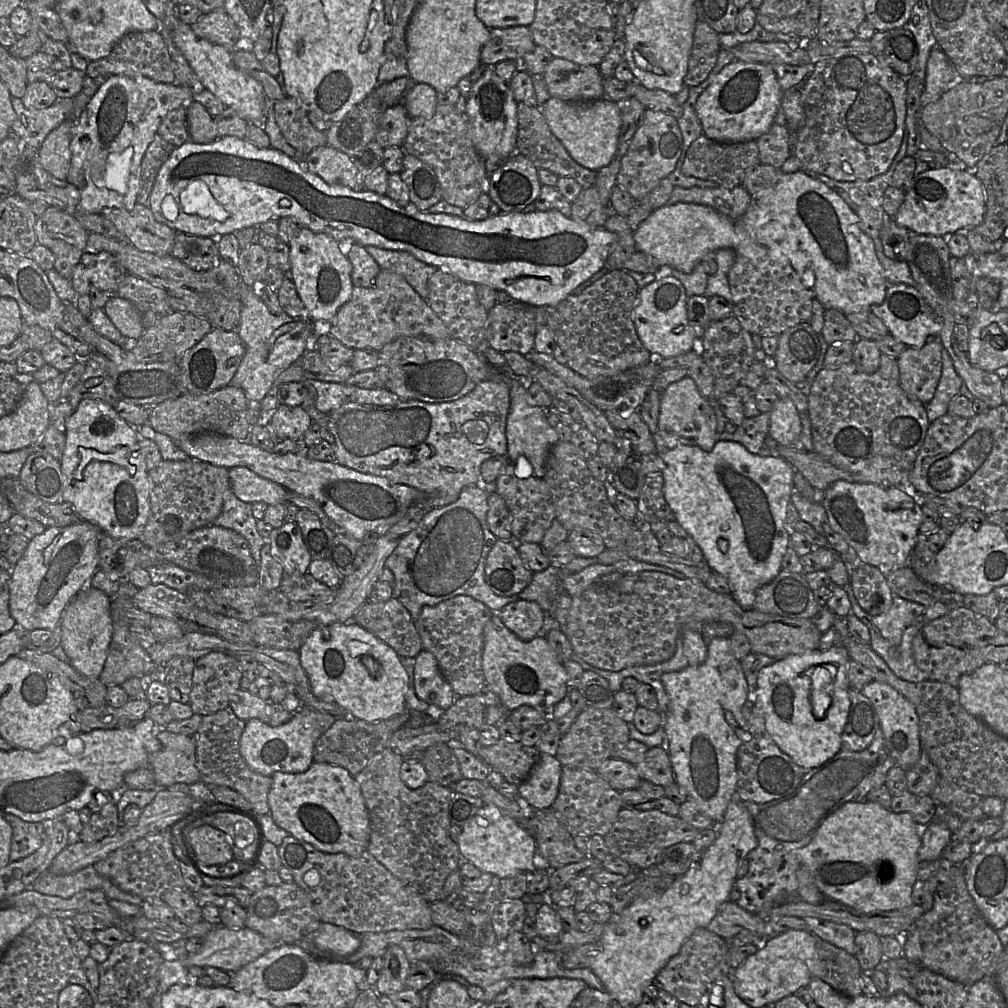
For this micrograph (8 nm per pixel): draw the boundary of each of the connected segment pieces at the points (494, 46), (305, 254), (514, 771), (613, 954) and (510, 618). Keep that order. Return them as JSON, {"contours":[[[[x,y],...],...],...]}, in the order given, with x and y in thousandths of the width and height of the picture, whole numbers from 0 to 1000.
{"contours":[[[[524,26],[486,29],[486,39],[479,46],[475,65],[463,77],[472,81],[480,72],[481,65],[491,65],[500,60],[513,60],[529,51],[532,43]]],[[[304,225],[298,226],[286,244],[288,269],[285,273],[293,283],[304,314],[310,319],[327,320],[335,307],[347,297],[351,286],[349,263],[343,255],[344,247],[325,233]]],[[[497,731],[489,739],[478,740],[474,751],[490,765],[495,766],[502,775],[517,779],[526,772],[529,763],[537,753],[537,746],[531,740],[522,740],[517,735],[506,735]]],[[[732,792],[727,793],[723,797],[716,815],[714,817],[711,817],[710,820],[712,826],[710,833],[698,846],[695,846],[695,851],[690,857],[685,860],[678,868],[671,869],[669,875],[659,884],[648,889],[633,889],[624,899],[622,899],[618,903],[615,908],[610,909],[605,915],[600,917],[599,924],[594,932],[594,943],[590,948],[586,949],[586,952],[584,953],[584,958],[579,960],[584,960],[585,962],[587,962],[597,974],[598,980],[617,997],[625,997],[628,999],[633,998],[638,993],[639,980],[643,976],[648,975],[648,972],[653,966],[653,964],[662,956],[662,954],[669,947],[673,945],[675,939],[680,935],[680,933],[683,932],[691,921],[701,921],[702,917],[710,908],[714,897],[724,893],[723,891],[725,883],[729,878],[730,872],[732,871],[732,862],[736,854],[743,847],[743,845],[751,840],[752,833],[748,825],[746,812],[741,802],[739,801],[738,796],[734,795]]],[[[521,594],[506,597],[496,606],[489,606],[500,620],[518,635],[527,635],[539,622],[539,609],[534,598]]]]}

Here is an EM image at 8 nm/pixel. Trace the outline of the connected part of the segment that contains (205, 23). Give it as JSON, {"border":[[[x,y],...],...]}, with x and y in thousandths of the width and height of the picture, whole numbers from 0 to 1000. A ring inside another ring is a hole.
{"border":[[[223,9],[200,14],[190,29],[197,37],[229,49],[238,38],[236,26]]]}

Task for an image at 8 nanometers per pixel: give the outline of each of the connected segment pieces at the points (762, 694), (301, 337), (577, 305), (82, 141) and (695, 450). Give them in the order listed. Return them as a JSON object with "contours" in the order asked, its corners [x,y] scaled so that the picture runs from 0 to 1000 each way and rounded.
{"contours":[[[[836,641],[825,645],[810,644],[771,654],[752,668],[751,680],[746,687],[751,707],[758,711],[760,723],[775,745],[800,764],[816,758],[836,743],[834,730],[843,702],[842,656],[842,649]]],[[[243,285],[238,299],[239,312],[234,329],[242,341],[243,349],[228,382],[238,385],[247,400],[257,400],[268,390],[275,372],[304,346],[310,346],[312,332],[299,315],[290,315],[283,310],[270,312],[250,286]]],[[[605,268],[598,275],[596,275],[588,282],[580,286],[577,290],[566,291],[564,294],[563,294],[560,298],[558,298],[554,302],[541,305],[541,318],[542,318],[541,322],[544,325],[546,325],[546,327],[548,327],[553,342],[558,347],[560,353],[563,356],[562,362],[564,365],[566,365],[568,368],[575,371],[576,373],[582,375],[600,374],[600,373],[608,373],[623,366],[638,362],[648,355],[648,352],[636,340],[629,321],[628,307],[630,305],[634,289],[635,285],[633,284],[631,279],[622,272],[620,268]]],[[[111,74],[100,81],[78,114],[69,142],[70,164],[67,181],[79,190],[79,209],[99,212],[104,206],[133,206],[139,188],[140,161],[160,120],[170,109],[185,106],[191,93],[198,87],[201,86],[196,80],[191,84],[173,84],[155,81],[140,74]]],[[[712,437],[705,447],[692,442],[673,441],[651,449],[660,460],[658,489],[670,516],[694,543],[703,563],[720,573],[729,595],[736,602],[747,604],[751,585],[770,572],[784,542],[785,529],[780,510],[788,488],[788,463],[775,452],[749,451],[734,439],[718,437]]]]}

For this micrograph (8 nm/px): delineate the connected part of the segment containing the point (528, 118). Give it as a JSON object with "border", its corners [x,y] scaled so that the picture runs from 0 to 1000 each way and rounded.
{"border":[[[513,101],[514,135],[512,151],[519,153],[534,168],[543,168],[555,176],[569,178],[578,188],[590,183],[592,171],[573,163],[550,135],[535,105],[524,105]]]}

